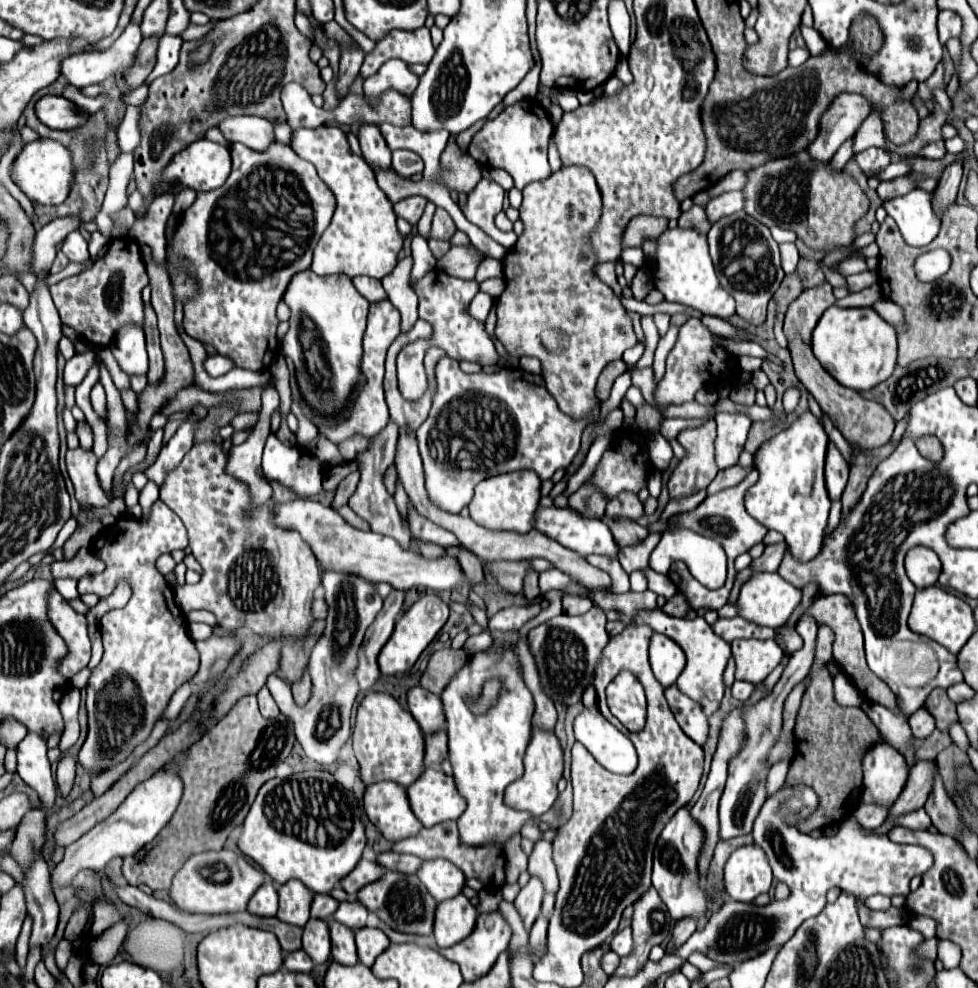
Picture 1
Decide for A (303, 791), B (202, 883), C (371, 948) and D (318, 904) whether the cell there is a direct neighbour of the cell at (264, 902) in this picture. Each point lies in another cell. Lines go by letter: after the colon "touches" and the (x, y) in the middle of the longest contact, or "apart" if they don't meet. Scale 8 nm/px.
A: touches (272, 879)
B: touches (254, 893)
C: apart
D: apart

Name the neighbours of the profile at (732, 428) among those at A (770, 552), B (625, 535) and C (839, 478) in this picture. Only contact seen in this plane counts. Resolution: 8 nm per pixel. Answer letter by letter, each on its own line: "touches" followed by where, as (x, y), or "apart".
A: apart
B: apart
C: apart

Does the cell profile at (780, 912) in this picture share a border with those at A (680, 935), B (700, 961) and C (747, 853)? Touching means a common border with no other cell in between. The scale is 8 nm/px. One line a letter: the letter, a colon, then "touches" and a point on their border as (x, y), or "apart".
A: touches (682, 943)
B: touches (703, 953)
C: touches (766, 857)

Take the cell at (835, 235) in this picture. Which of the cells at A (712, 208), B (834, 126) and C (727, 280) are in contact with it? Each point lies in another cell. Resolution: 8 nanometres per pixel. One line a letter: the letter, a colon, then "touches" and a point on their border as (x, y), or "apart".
A: touches (744, 199)
B: touches (814, 160)
C: touches (756, 218)

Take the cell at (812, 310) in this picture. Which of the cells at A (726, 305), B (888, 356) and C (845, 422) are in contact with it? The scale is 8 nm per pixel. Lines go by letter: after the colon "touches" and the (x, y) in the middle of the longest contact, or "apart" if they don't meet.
A: apart
B: touches (818, 321)
C: touches (801, 340)

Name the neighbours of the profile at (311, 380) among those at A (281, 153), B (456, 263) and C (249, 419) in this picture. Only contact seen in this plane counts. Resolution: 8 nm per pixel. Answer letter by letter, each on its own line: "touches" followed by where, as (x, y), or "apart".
A: touches (290, 280)
B: apart
C: apart

